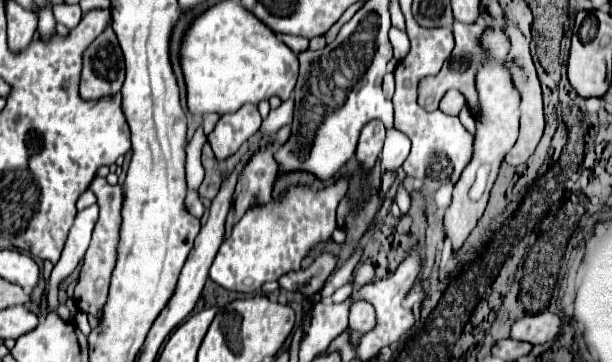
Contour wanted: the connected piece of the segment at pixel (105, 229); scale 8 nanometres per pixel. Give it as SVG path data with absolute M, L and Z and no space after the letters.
M95 178L91 182L91 190L97 196L97 204L99 204L101 212L99 212L99 220L97 220L95 230L93 230L93 240L91 240L91 244L87 248L87 254L85 254L85 260L83 260L83 266L81 266L81 274L79 274L79 282L75 286L73 300L77 304L77 308L81 308L83 312L93 314L93 316L99 318L101 308L103 308L103 304L107 300L109 278L111 278L111 270L115 266L115 256L117 256L119 224L121 224L119 212L121 212L121 204L123 204L123 192L121 192L121 186L109 186L105 182L105 178Z

